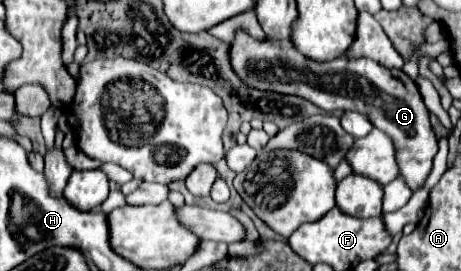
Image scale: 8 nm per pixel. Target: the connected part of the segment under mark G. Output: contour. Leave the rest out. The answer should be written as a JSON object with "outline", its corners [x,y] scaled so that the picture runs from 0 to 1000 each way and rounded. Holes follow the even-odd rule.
{"outline":[[[518,118],[510,133],[510,148],[497,162],[497,221],[501,221],[501,251],[505,266],[518,280],[518,295],[527,295],[536,317],[544,325],[562,325],[562,332],[601,332],[601,280],[597,273],[614,273],[614,347],[640,347],[653,362],[675,369],[683,391],[692,391],[705,413],[722,413],[722,406],[744,406],[744,384],[761,384],[766,406],[792,421],[813,472],[839,487],[852,524],[857,524],[857,554],[861,554],[861,605],[870,627],[870,657],[892,679],[896,701],[913,694],[918,672],[926,664],[935,620],[939,620],[939,583],[948,568],[948,509],[935,480],[935,450],[931,450],[931,413],[918,384],[918,362],[900,317],[900,303],[870,258],[844,258],[831,251],[826,236],[800,221],[800,214],[753,214],[753,192],[744,207],[731,207],[727,221],[714,229],[683,229],[683,221],[666,221],[644,177],[640,162],[631,162],[631,148],[553,148],[527,118]],[[727,317],[779,317],[774,354],[740,354],[727,347]]]}

